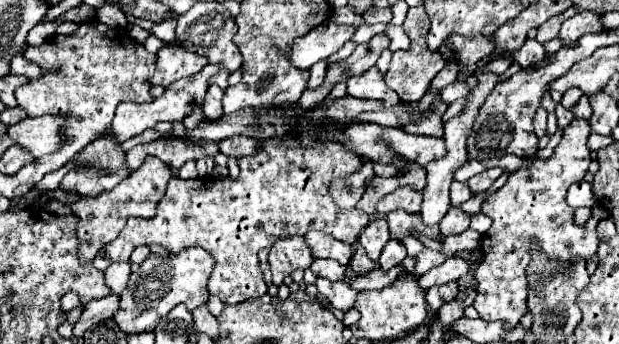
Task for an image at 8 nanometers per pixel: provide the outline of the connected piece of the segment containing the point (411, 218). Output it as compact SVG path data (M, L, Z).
M404 209L390 213L388 225L390 225L390 237L396 241L400 241L404 237L428 237L428 239L440 237L438 225L432 225L432 227L422 225L420 213L406 213Z

